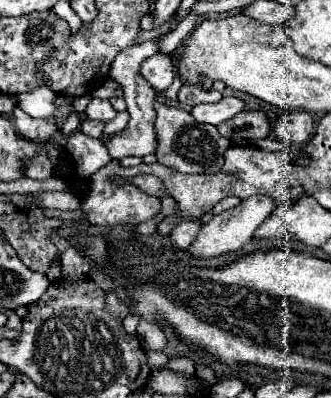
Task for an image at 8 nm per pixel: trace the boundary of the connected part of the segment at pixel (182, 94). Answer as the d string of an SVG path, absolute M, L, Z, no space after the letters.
M183 85L181 89L179 89L179 101L181 103L185 103L185 105L191 105L191 107L195 107L197 103L213 103L213 101L217 101L217 99L221 99L223 95L221 93L217 93L217 91L213 91L213 89L203 89L203 87L197 87L197 85Z

